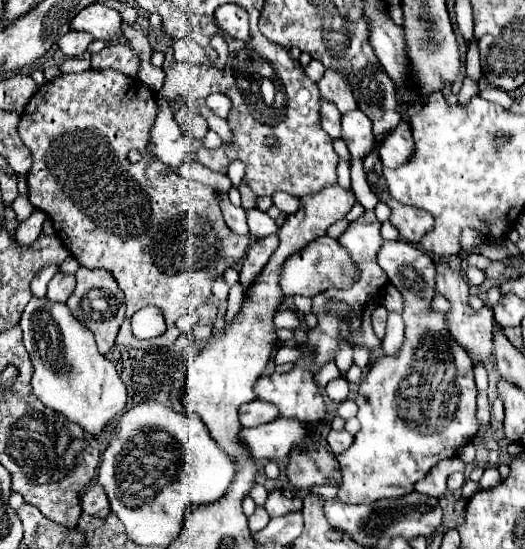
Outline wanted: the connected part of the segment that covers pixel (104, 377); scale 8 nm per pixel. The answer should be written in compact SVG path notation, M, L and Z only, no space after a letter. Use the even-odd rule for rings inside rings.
M33 297L21 317L23 343L31 355L35 375L33 375L33 393L43 401L43 405L65 415L69 421L83 427L93 437L99 437L103 427L113 421L125 409L125 385L115 369L115 365L105 359L95 345L95 339L79 319L75 319L65 303L51 303L47 297Z

